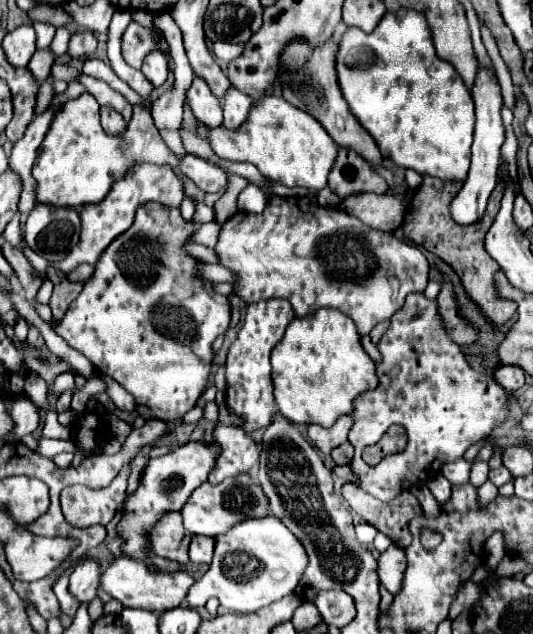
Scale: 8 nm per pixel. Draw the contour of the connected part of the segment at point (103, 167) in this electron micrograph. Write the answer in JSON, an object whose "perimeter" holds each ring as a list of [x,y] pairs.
{"perimeter":[[[83,93],[77,99],[71,99],[61,105],[39,147],[39,155],[33,165],[33,177],[37,181],[37,201],[51,203],[57,207],[99,203],[107,195],[111,183],[127,173],[131,161],[179,165],[179,169],[205,193],[217,193],[221,191],[221,185],[227,185],[227,173],[219,165],[207,163],[205,159],[195,155],[187,155],[185,159],[177,161],[159,137],[159,131],[151,119],[151,111],[143,105],[133,106],[133,115],[123,137],[111,137],[103,133],[99,125],[99,103],[93,95]]]}

